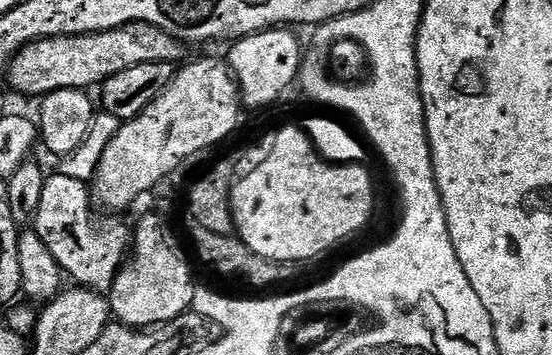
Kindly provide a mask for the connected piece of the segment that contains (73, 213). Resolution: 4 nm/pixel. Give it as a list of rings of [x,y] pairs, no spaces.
[[[58,173],[47,175],[45,189],[41,189],[41,203],[37,205],[37,213],[33,230],[45,241],[45,246],[49,248],[49,253],[59,263],[59,268],[63,270],[64,276],[68,280],[74,281],[78,286],[88,287],[90,291],[100,293],[110,292],[111,286],[115,283],[115,274],[119,272],[129,255],[129,244],[133,235],[122,223],[122,218],[107,217],[107,220],[98,219],[95,216],[96,208],[93,206],[91,193],[86,182],[74,180],[73,177],[63,176]]]

